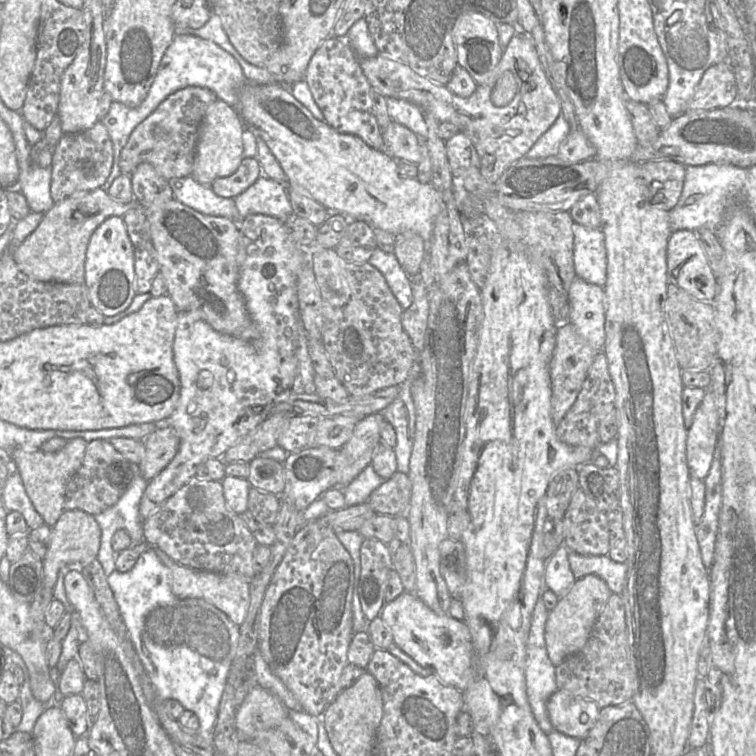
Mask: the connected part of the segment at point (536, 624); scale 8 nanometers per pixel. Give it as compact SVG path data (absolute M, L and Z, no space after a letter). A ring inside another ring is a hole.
M542 596L537 600L532 617L529 636L526 644L525 681L526 693L531 711L542 731L548 736L554 730L547 712L547 702L558 688L556 684L556 667L551 662L546 648L545 626L549 611L544 605Z

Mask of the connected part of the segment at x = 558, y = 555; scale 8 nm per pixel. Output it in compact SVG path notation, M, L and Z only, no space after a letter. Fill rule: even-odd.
M560 545L545 566L544 586L559 599L568 593L576 581L569 564L569 552L565 545Z

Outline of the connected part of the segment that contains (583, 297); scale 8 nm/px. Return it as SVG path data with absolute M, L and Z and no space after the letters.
M575 277L568 291L568 302L568 321L596 352L603 352L606 337L603 287Z

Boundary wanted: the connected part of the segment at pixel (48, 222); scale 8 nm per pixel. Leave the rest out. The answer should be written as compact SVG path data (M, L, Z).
M101 187L91 191L75 192L55 202L43 215L37 228L19 246L13 248L13 258L17 267L37 281L85 283L86 250L92 233L108 217L123 217L134 207L142 206L136 200L130 203L119 202L111 198Z

